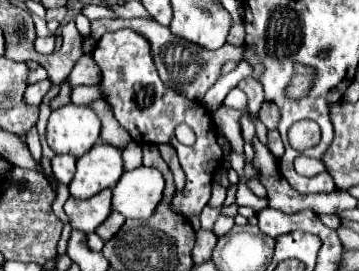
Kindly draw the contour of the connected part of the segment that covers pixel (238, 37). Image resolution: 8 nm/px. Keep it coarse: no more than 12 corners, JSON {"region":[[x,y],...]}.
{"region":[[243,22],[233,23],[226,42],[237,47],[245,44]]}

